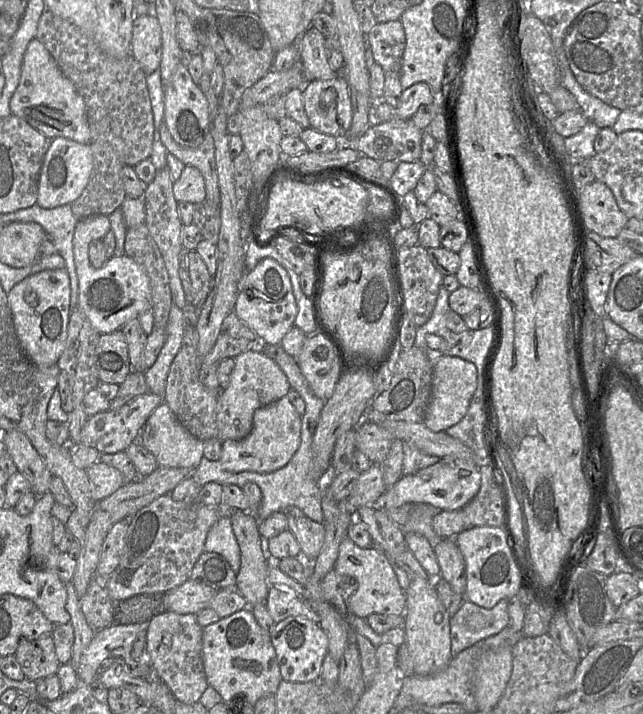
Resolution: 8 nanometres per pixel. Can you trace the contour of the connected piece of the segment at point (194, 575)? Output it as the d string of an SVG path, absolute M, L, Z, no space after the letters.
M203 552L194 564L189 580L215 590L235 589L236 575L221 555Z

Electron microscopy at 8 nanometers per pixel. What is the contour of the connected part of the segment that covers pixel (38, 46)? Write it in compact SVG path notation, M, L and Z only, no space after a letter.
M33 39L27 46L21 66L21 76L9 108L11 114L24 119L50 139L67 138L78 143L91 142L91 133L83 97L62 73L44 44Z

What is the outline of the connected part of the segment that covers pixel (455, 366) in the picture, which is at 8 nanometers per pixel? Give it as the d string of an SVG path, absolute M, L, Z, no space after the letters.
M443 356L433 365L432 389L423 423L432 431L446 431L466 415L476 391L478 372L475 364L457 356Z

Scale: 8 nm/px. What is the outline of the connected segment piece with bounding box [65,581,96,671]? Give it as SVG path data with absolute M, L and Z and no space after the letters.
M70 581L65 583L65 587L67 591L66 608L71 615L70 623L74 630L74 643L72 646L70 664L76 671L80 662L80 657L90 644L96 631L94 631L86 621L73 582Z

